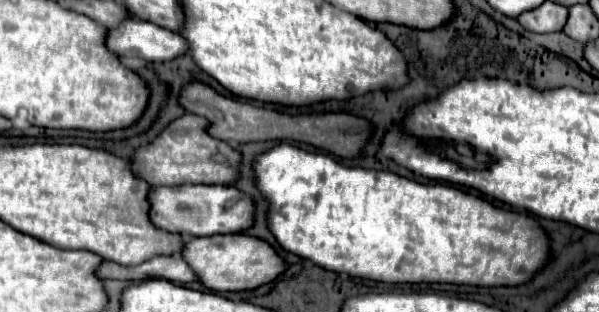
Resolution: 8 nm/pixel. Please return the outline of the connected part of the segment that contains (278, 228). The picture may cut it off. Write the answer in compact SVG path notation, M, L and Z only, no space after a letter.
M278 144L270 152L260 154L254 164L256 180L260 192L268 198L270 202L270 230L274 232L276 240L280 242L282 248L288 252L298 254L300 258L308 258L314 264L332 270L332 272L346 272L354 278L368 278L368 280L378 280L378 282L390 282L390 284L414 284L414 282L442 282L442 284L466 284L466 286L520 286L526 284L534 278L538 270L542 270L548 262L550 254L550 242L542 226L526 214L518 214L512 210L500 210L492 206L488 200L462 192L452 186L430 186L430 184L418 184L414 180L396 176L392 172L378 172L378 170L364 170L364 168L348 168L338 162L334 157L323 152L304 152L300 148L294 148L290 144Z

